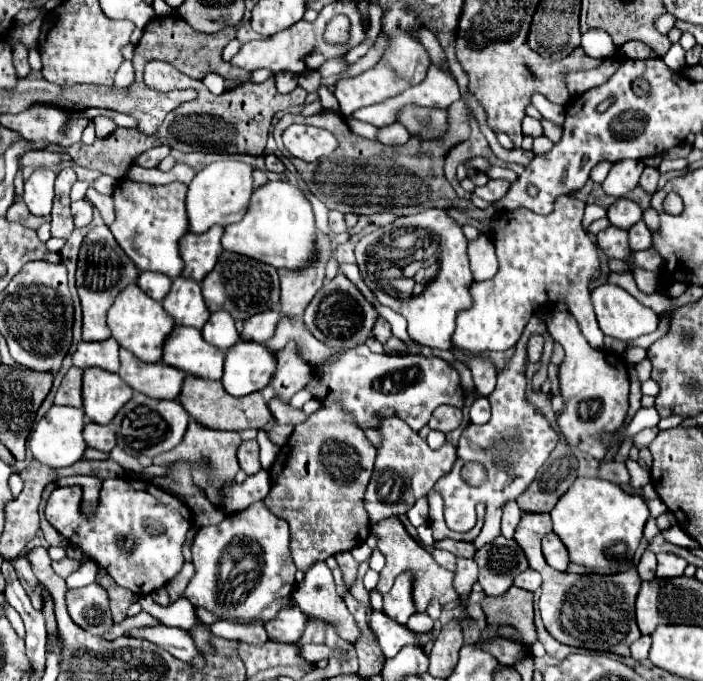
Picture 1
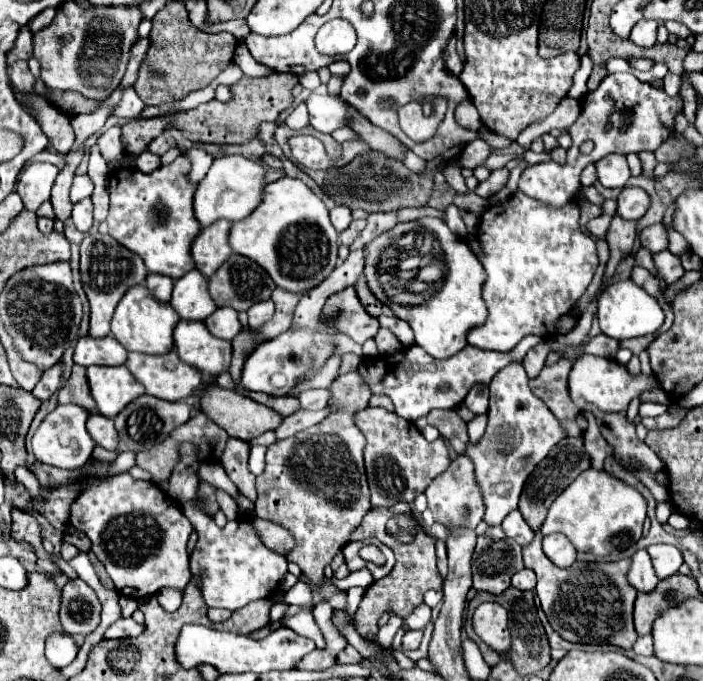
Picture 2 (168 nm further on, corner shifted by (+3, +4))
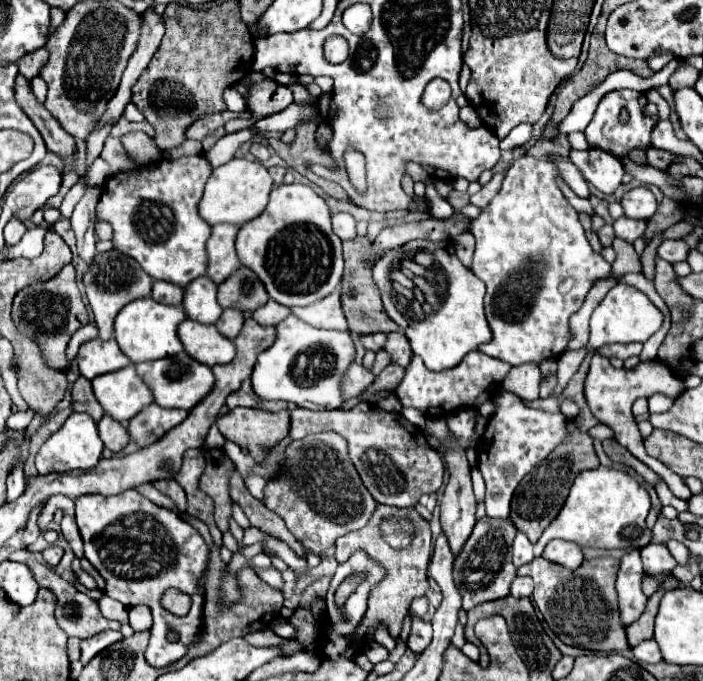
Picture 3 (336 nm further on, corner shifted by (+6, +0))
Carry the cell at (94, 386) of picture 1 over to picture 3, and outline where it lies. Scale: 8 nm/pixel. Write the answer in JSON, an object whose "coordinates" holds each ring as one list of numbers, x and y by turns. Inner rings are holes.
{"coordinates":[[127,365,115,373,95,377,93,391,97,395,97,401,109,413,121,423,129,423,143,407,153,403,151,389,137,377,135,365]]}

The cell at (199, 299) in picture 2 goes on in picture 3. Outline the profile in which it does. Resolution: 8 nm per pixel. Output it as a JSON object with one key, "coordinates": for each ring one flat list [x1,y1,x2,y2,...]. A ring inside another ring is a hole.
{"coordinates":[[197,277,185,287,185,297,183,297,183,309,189,319,211,325,215,323,223,309,217,303,217,285,207,277]]}

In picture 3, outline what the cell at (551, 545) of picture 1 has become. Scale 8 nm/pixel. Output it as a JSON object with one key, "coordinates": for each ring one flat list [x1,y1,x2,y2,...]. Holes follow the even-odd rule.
{"coordinates":[[555,539,551,541,547,547,545,547,545,553,543,557,551,563,557,563,557,565,563,565,571,571,575,571,581,563,583,563,583,553,581,553,581,547,571,543,571,541,561,541,561,539]]}

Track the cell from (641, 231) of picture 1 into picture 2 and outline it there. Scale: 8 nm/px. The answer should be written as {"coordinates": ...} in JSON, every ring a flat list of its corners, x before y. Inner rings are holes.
{"coordinates":[[650,225,646,229,642,229,638,233,640,237,640,245,652,253,658,253,658,251,664,251,668,247,668,237,666,237,666,231,664,231,664,225]]}

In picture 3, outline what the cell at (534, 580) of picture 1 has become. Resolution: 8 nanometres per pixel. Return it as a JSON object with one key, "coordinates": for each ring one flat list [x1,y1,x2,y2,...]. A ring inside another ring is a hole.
{"coordinates":[[517,577,511,583,513,597,531,597,531,593,533,593,533,581,529,577]]}

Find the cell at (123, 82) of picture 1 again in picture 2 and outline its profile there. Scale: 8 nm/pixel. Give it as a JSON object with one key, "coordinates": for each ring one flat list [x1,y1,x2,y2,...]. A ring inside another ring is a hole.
{"coordinates":[[126,87,126,89,122,91,122,97,120,97,120,101,118,101,118,105,116,105,116,109,114,109,112,117,136,119,136,117,140,115,142,107,144,107,144,103,142,103,142,101,140,101,140,97,136,95,134,87]]}

